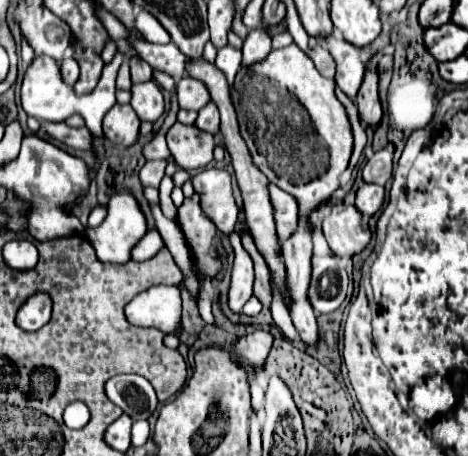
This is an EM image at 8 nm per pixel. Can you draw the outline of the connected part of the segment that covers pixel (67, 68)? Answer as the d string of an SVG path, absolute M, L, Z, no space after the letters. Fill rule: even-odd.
M67 56L67 58L61 62L61 76L63 76L63 80L65 80L69 86L73 86L73 84L77 82L77 78L79 78L79 64L77 64L71 56Z

